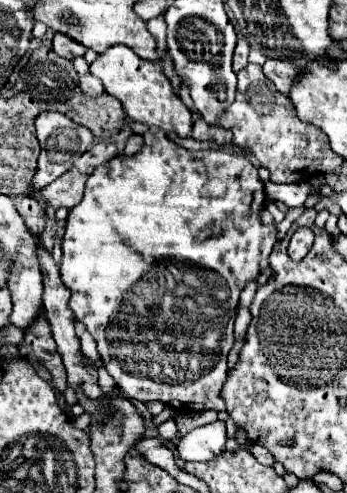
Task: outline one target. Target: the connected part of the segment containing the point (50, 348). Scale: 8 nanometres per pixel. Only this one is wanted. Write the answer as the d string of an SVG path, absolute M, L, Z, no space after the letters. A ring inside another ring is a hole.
M44 315L36 319L36 323L24 333L24 345L18 349L20 355L28 361L40 361L52 375L52 387L58 393L66 391L66 371L62 367L62 359L56 351L56 343L50 333L50 325Z

